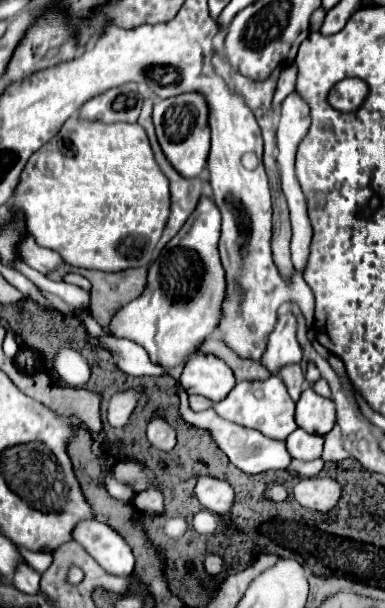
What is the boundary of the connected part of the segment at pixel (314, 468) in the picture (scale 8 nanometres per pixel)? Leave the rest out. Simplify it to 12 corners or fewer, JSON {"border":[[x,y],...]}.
{"border":[[292,458],[288,470],[296,476],[316,476],[324,462],[320,458],[302,462]]}

